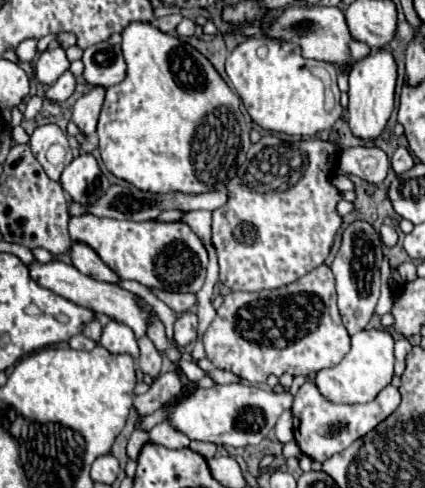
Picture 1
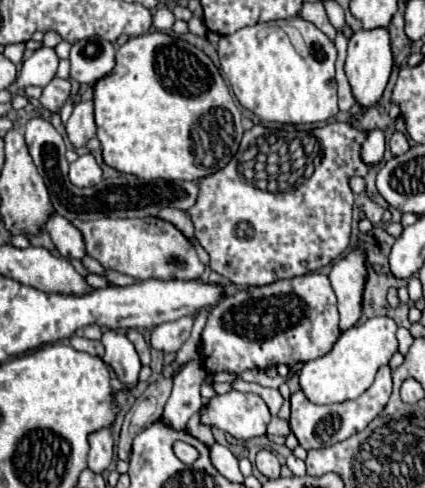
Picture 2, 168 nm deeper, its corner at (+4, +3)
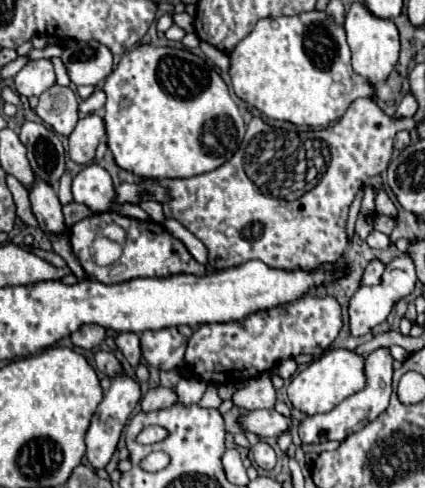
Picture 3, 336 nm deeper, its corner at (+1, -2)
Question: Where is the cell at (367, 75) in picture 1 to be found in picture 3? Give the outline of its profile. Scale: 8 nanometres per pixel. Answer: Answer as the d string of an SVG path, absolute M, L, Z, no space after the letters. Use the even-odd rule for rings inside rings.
M353 3L345 15L345 31L353 57L353 71L367 77L373 85L377 81L385 81L399 57L399 33L395 23L391 19L373 17L373 13L369 13L363 3Z

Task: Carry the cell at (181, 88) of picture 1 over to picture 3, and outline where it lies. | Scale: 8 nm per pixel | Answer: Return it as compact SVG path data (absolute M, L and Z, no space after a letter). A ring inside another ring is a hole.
M137 45L121 57L115 71L105 79L103 89L107 93L103 117L109 135L107 145L115 163L139 177L185 179L213 171L229 161L243 141L245 123L225 81L201 57L187 49Z

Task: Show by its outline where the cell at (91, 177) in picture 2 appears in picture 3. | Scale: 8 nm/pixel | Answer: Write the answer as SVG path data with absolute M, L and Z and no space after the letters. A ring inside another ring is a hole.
M87 165L73 177L73 197L77 203L87 205L95 213L117 211L121 215L147 221L149 215L137 205L119 205L115 203L117 193L111 181L111 175L99 165ZM113 199L113 201L111 201Z

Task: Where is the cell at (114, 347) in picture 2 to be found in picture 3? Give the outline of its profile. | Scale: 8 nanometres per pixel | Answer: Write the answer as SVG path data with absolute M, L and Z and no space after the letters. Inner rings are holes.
M119 373L113 381L111 381L111 387L109 391L105 393L101 405L97 407L97 413L91 417L91 425L89 425L89 431L85 435L85 443L87 443L87 459L89 463L95 467L95 469L103 469L113 451L117 449L117 441L121 437L121 431L131 415L131 411L135 409L135 405L139 403L141 399L141 389L139 389L139 383L133 381L131 377L127 377L125 373Z

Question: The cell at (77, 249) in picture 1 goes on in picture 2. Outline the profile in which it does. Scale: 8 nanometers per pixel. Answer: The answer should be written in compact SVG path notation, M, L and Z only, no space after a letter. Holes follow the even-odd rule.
M52 214L52 218L46 222L44 230L50 234L60 256L76 258L76 260L82 260L86 256L86 244L82 240L82 234L60 214Z

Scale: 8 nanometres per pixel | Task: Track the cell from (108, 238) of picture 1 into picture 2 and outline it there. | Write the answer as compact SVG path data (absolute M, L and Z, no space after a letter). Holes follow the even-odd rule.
M100 218L100 220L74 220L72 222L84 236L86 242L86 252L88 256L96 258L104 268L116 270L120 274L128 274L138 280L200 280L204 272L204 264L198 260L198 254L190 240L170 222L160 220L160 218Z

